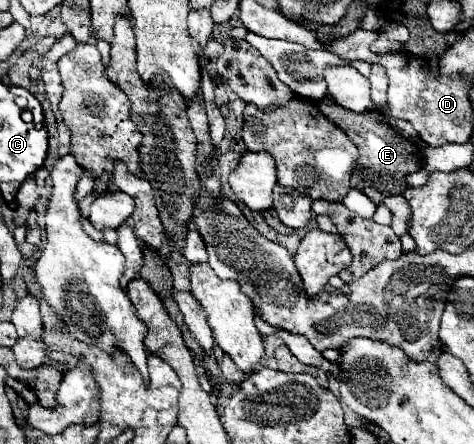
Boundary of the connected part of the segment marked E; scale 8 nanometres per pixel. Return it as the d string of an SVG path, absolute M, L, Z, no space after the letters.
M324 98L318 106L328 120L332 120L334 124L338 124L340 130L344 130L348 134L348 138L356 144L356 148L360 150L360 158L358 158L358 164L352 172L352 188L364 192L374 204L382 204L384 198L392 196L392 194L402 194L406 190L406 174L410 172L416 172L422 168L422 152L420 148L398 136L394 130L390 130L392 126L386 124L388 120L376 112L376 110L370 110L370 112L350 112L346 108L338 108L336 102L332 102L330 98Z

